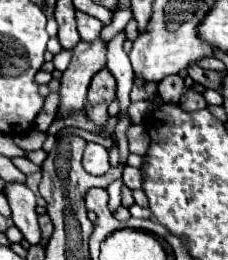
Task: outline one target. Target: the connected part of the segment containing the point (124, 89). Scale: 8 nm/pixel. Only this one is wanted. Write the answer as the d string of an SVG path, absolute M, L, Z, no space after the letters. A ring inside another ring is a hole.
M117 33L115 39L109 41L107 45L107 69L113 73L113 77L117 79L117 101L119 101L119 123L115 127L117 133L117 143L119 143L119 162L123 167L127 165L127 139L125 139L125 131L131 127L131 119L127 115L127 109L131 105L129 101L129 91L133 87L133 67L129 63L127 53L123 51L123 43L125 43L125 33Z

